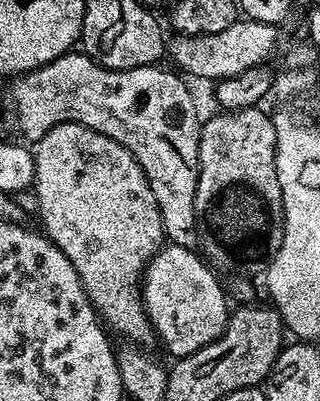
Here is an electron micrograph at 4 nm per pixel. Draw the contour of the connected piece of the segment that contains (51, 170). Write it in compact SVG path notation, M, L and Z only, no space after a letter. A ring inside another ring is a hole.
M81 123L55 125L32 148L35 157L35 177L31 188L37 194L37 207L41 210L41 223L47 238L71 261L79 281L93 302L102 324L114 336L138 345L154 342L155 332L145 311L141 297L141 284L150 259L166 242L161 214L151 193L151 185L135 157L119 141L85 127Z

